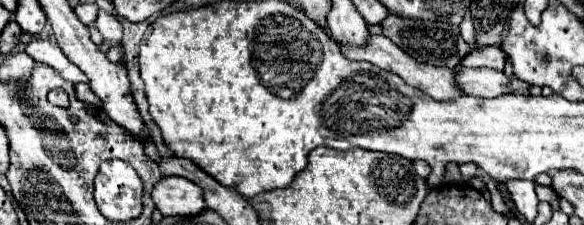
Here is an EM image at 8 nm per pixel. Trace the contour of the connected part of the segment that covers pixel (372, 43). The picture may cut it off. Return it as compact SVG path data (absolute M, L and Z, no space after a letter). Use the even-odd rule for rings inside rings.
M368 36L368 40L362 44L362 46L344 46L340 44L340 50L342 54L348 58L348 60L366 60L382 70L388 70L396 76L400 76L408 86L412 88L418 88L422 90L424 94L432 96L434 100L452 100L452 98L458 98L462 96L462 92L458 92L458 86L454 84L454 70L446 70L446 68L434 68L430 64L422 64L422 62L416 62L414 58L406 56L406 52L398 50L386 36Z

